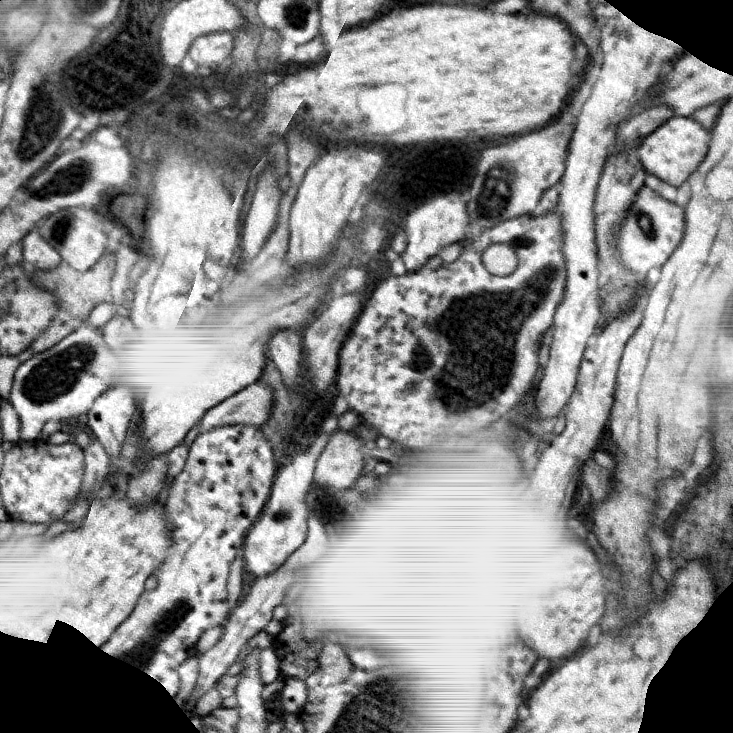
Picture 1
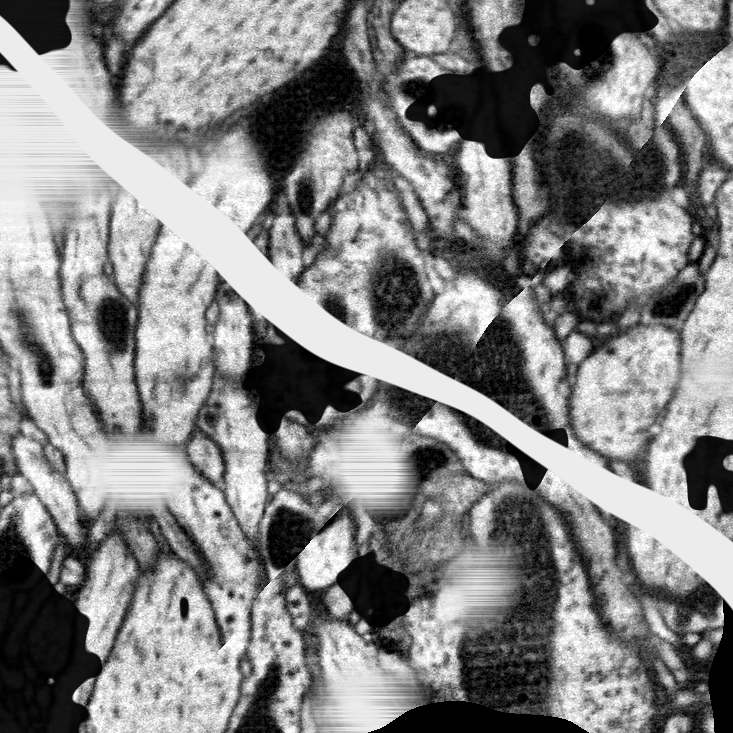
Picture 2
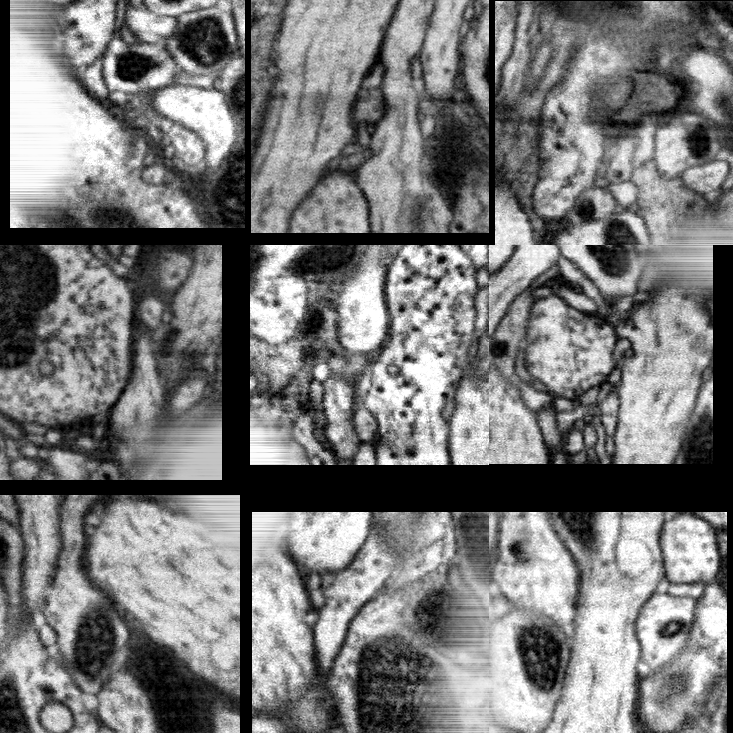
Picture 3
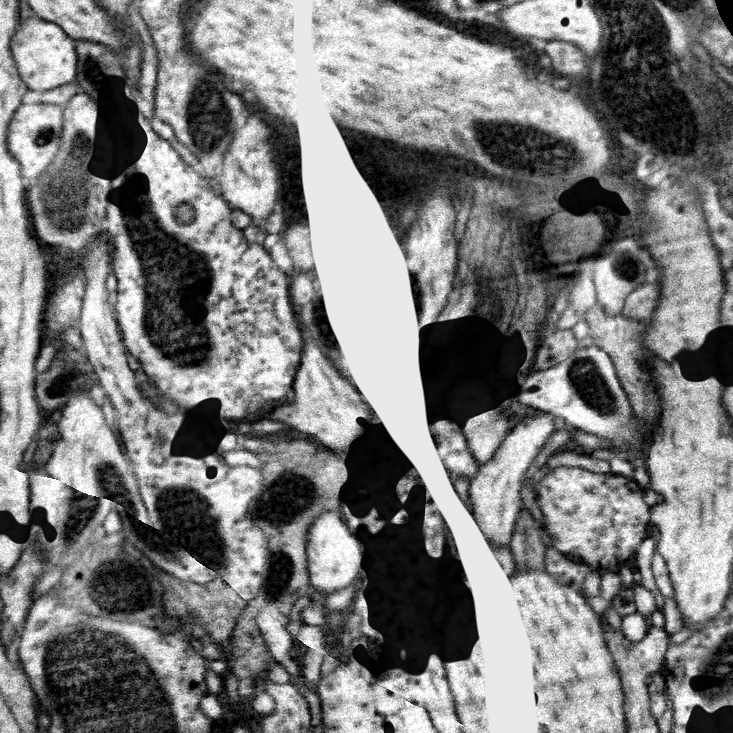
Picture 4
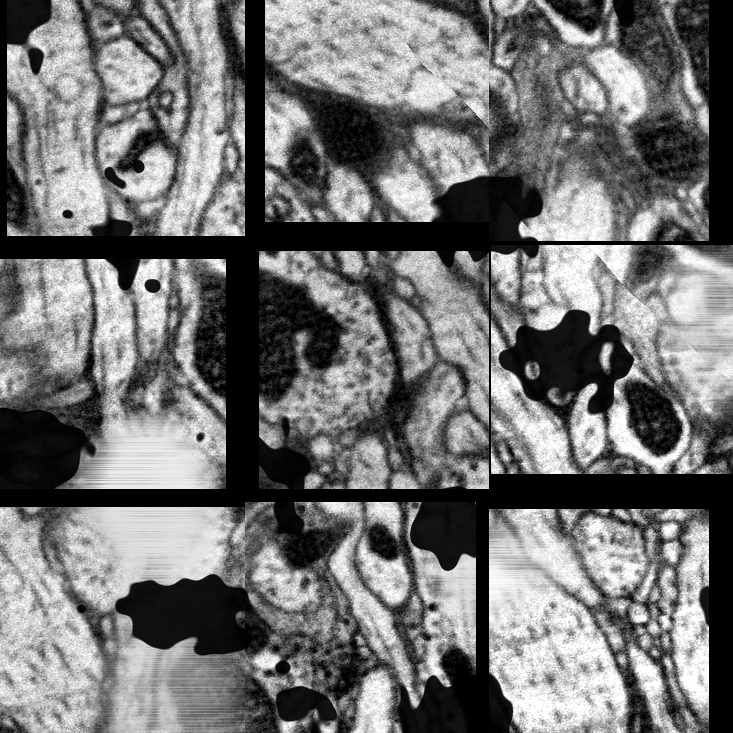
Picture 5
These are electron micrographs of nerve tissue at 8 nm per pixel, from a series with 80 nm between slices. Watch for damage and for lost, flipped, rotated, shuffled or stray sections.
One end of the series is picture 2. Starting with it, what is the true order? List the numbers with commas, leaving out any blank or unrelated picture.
2, 5, 1, 3, 4

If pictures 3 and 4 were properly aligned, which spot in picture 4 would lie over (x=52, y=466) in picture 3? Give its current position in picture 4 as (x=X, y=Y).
(x=255, y=454)

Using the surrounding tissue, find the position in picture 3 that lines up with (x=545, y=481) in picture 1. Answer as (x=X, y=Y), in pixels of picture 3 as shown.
(x=402, y=134)

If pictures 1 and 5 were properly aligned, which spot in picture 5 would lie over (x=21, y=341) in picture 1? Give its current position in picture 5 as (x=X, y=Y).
(x=691, y=390)

